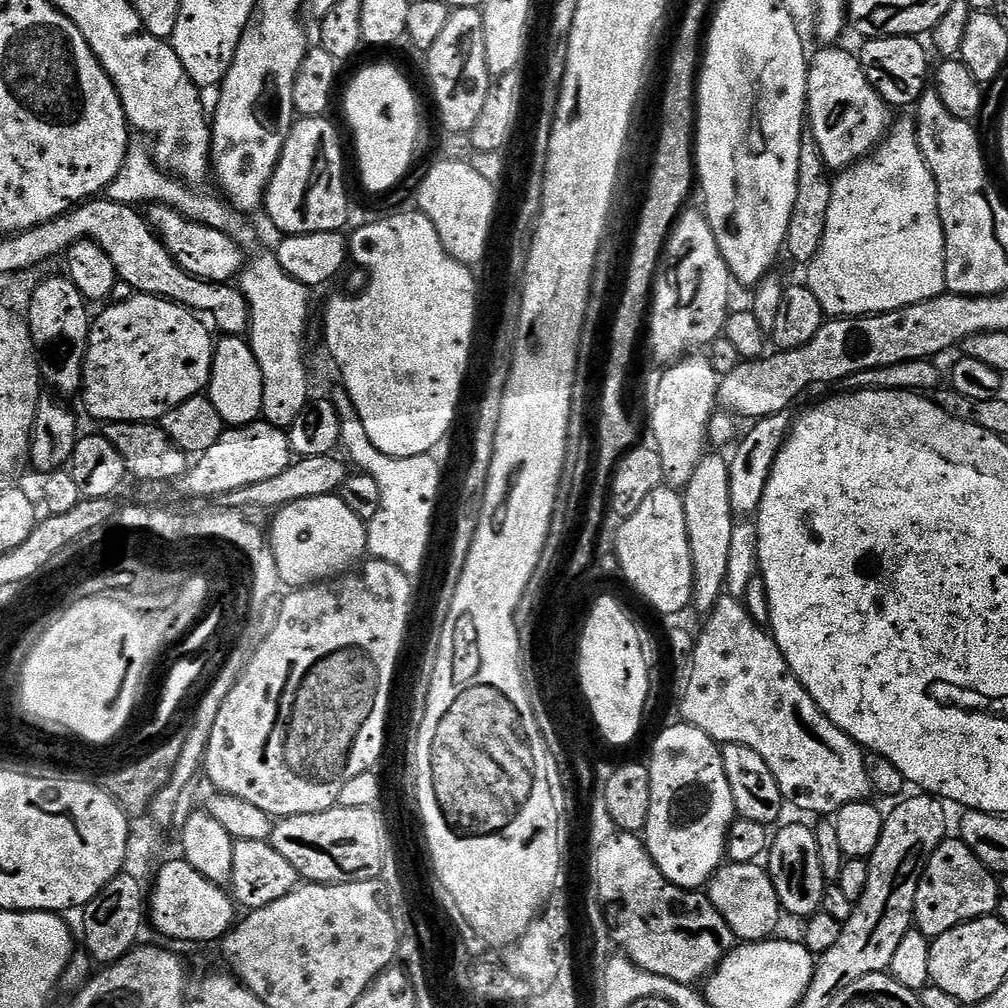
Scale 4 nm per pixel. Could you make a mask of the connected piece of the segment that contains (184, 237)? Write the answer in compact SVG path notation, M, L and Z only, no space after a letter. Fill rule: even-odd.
M153 204L147 210L149 212L146 220L151 231L158 237L163 251L181 272L213 282L231 281L240 272L244 264L244 252L231 240L231 235L188 221L163 204Z

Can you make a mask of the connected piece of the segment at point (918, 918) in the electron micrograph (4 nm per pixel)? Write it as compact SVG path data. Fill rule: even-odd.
M945 838L935 845L928 856L920 881L912 892L912 920L925 937L935 938L955 924L962 924L977 916L991 913L994 904L988 899L994 896L994 888L988 885L986 869L962 842Z

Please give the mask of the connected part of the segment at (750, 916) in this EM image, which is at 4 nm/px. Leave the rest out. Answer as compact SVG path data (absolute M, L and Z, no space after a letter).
M759 863L729 864L717 868L706 885L706 899L714 905L733 937L740 942L763 940L782 909L776 901L772 880Z

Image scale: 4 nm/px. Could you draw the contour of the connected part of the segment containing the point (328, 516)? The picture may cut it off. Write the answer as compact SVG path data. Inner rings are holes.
M337 495L299 499L285 504L273 516L272 526L268 528L269 552L275 560L281 585L289 589L307 587L335 577L367 551L365 525Z

